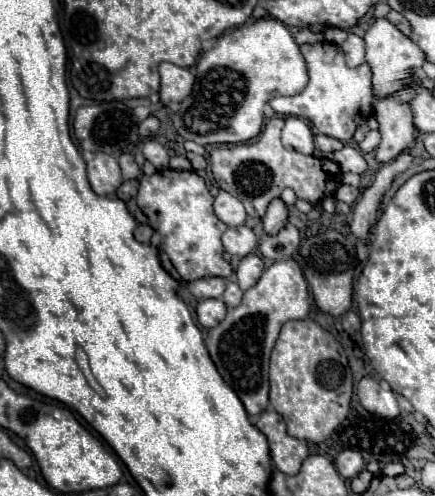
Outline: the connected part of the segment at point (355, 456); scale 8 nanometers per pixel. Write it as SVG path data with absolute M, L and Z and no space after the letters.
M347 448L335 458L335 466L343 478L351 480L365 468L365 462L363 462L363 456L355 448Z

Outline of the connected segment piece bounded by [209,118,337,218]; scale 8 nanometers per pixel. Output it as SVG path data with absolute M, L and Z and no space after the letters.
M273 118L265 124L265 130L253 140L245 144L219 144L213 146L209 160L211 160L211 172L215 182L221 186L221 190L233 194L237 200L243 202L249 216L265 216L267 204L277 198L283 188L293 188L297 198L303 198L307 202L317 202L323 198L333 196L335 182L327 180L327 174L321 168L321 160L315 156L305 156L297 152L289 152L281 146L281 128L283 120Z

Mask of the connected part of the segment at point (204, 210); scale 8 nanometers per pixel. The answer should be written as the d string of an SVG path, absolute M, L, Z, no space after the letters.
M161 170L153 176L143 176L137 196L129 200L129 212L137 222L149 224L161 234L159 258L163 268L179 282L193 282L205 276L229 278L231 266L223 260L221 234L227 226L213 214L213 196L209 194L205 180L197 172Z

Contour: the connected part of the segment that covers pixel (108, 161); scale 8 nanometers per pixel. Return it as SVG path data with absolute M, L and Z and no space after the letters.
M95 154L95 158L87 164L87 174L89 182L95 194L107 196L115 194L115 190L121 186L121 168L117 160L109 154Z

